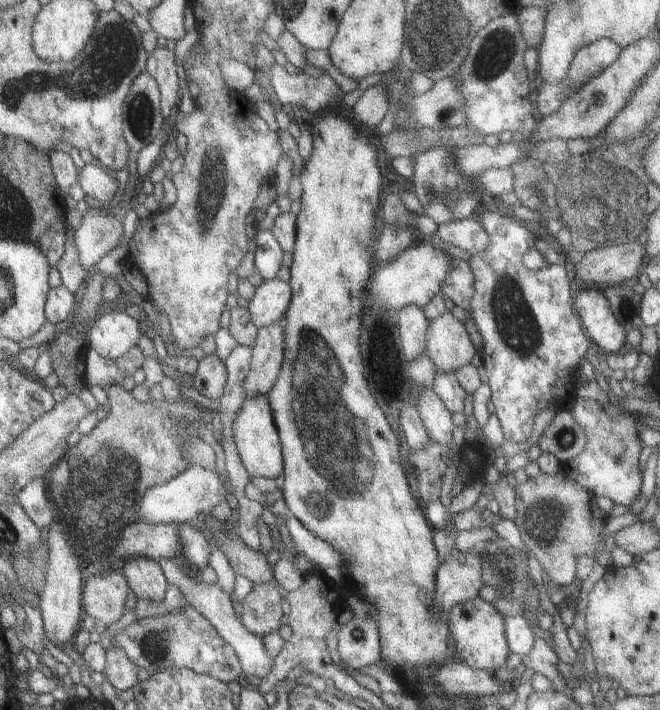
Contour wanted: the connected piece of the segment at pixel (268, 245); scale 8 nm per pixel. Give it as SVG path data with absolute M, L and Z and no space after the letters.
M273 229L260 230L254 242L256 270L262 273L267 281L278 278L278 272L284 268L286 253Z

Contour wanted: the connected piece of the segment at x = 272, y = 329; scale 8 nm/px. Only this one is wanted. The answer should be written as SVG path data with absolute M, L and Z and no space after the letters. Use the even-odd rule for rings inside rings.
M283 320L259 330L252 368L244 381L248 396L268 395L276 386L284 364L284 331Z

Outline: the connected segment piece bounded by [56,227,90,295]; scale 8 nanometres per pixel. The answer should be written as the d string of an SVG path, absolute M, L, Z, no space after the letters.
M69 228L67 254L63 256L63 259L56 267L61 273L63 284L74 294L80 295L89 279L90 272L87 271L84 263L81 261L79 248L75 243L76 231L77 229L75 228Z

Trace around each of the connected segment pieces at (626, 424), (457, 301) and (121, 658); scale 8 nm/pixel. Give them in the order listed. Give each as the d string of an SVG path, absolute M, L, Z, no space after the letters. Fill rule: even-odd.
M579 396L571 410L573 417L577 423L584 429L587 445L584 450L571 458L567 463L563 464L563 471L572 480L575 480L580 486L589 490L594 497L604 496L610 498L614 504L622 504L629 506L641 494L641 486L643 483L643 472L641 472L640 458L638 455L642 450L642 445L638 440L638 430L641 429L641 424L636 420L635 414L622 414L617 419L609 417L605 410L594 399Z
M453 258L451 274L441 287L446 298L451 298L456 306L468 312L471 307L471 298L474 292L474 275L467 261Z
M121 646L108 651L104 673L116 690L133 689L140 682L140 665Z

